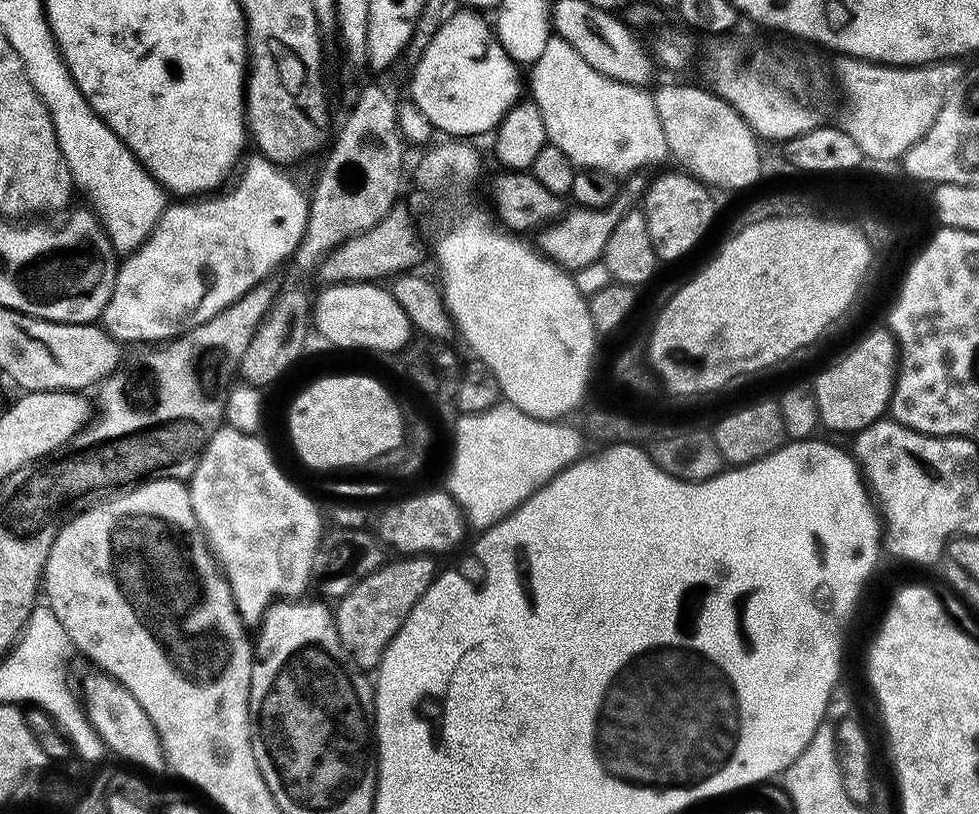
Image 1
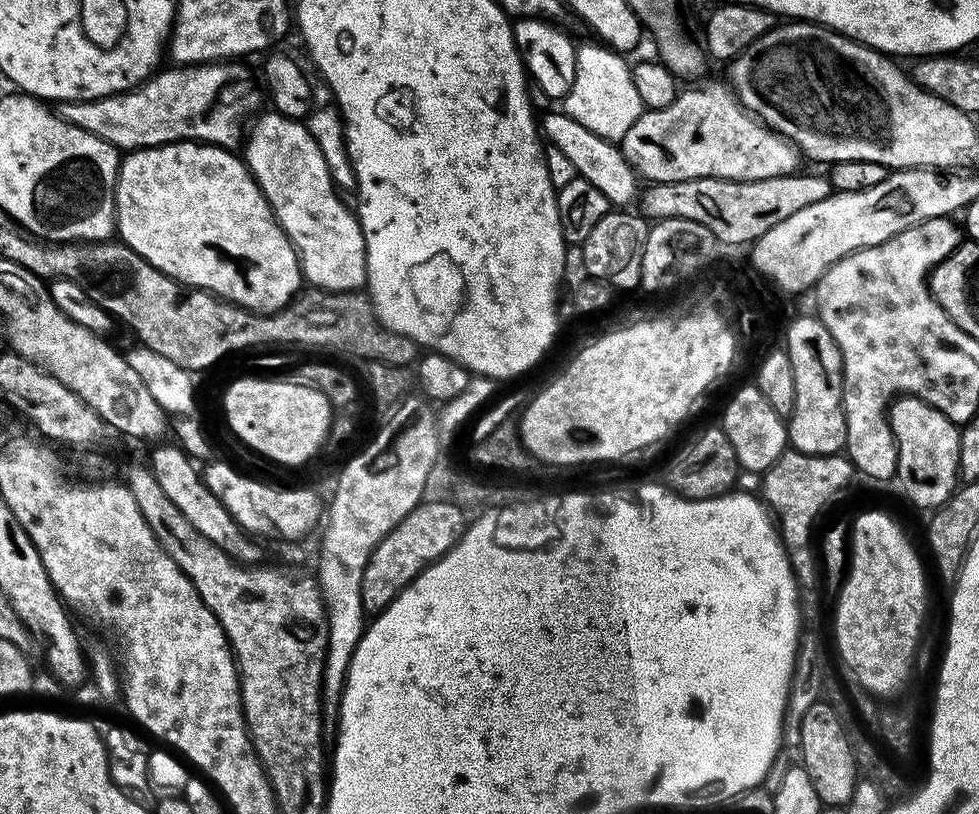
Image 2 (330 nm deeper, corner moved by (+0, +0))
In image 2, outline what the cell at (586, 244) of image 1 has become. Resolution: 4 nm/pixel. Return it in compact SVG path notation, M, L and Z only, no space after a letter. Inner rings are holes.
M727 83L708 84L705 88L688 86L672 99L670 106L650 108L641 111L640 116L618 140L620 153L626 162L636 171L637 177L647 179L654 184L662 182L682 182L690 178L722 178L723 180L765 180L779 176L791 176L802 161L802 153L795 144L785 140L777 132L761 124L755 116L740 107L736 93Z

